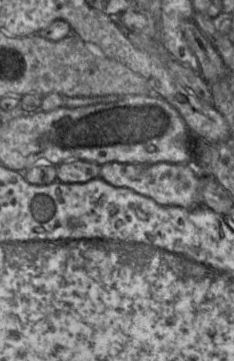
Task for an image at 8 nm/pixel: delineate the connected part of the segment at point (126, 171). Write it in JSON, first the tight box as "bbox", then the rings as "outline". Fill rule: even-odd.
{"bbox":[100,163,201,209],"outline":[[[119,163],[101,165],[100,178],[107,183],[153,199],[162,206],[179,206],[193,209],[201,205],[201,174],[192,164],[158,163]]]}

